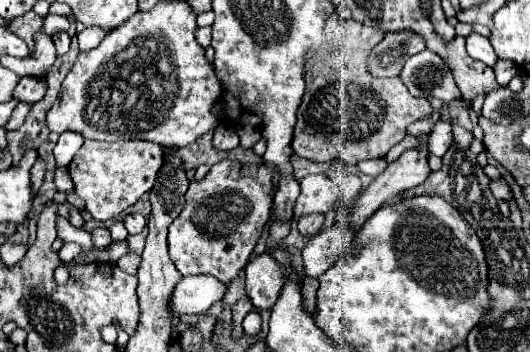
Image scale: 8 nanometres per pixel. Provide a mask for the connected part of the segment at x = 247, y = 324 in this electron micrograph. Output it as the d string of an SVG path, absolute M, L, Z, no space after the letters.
M249 312L249 314L245 316L245 320L243 320L243 330L245 330L247 334L257 334L257 332L261 330L261 316L259 316L259 312Z

